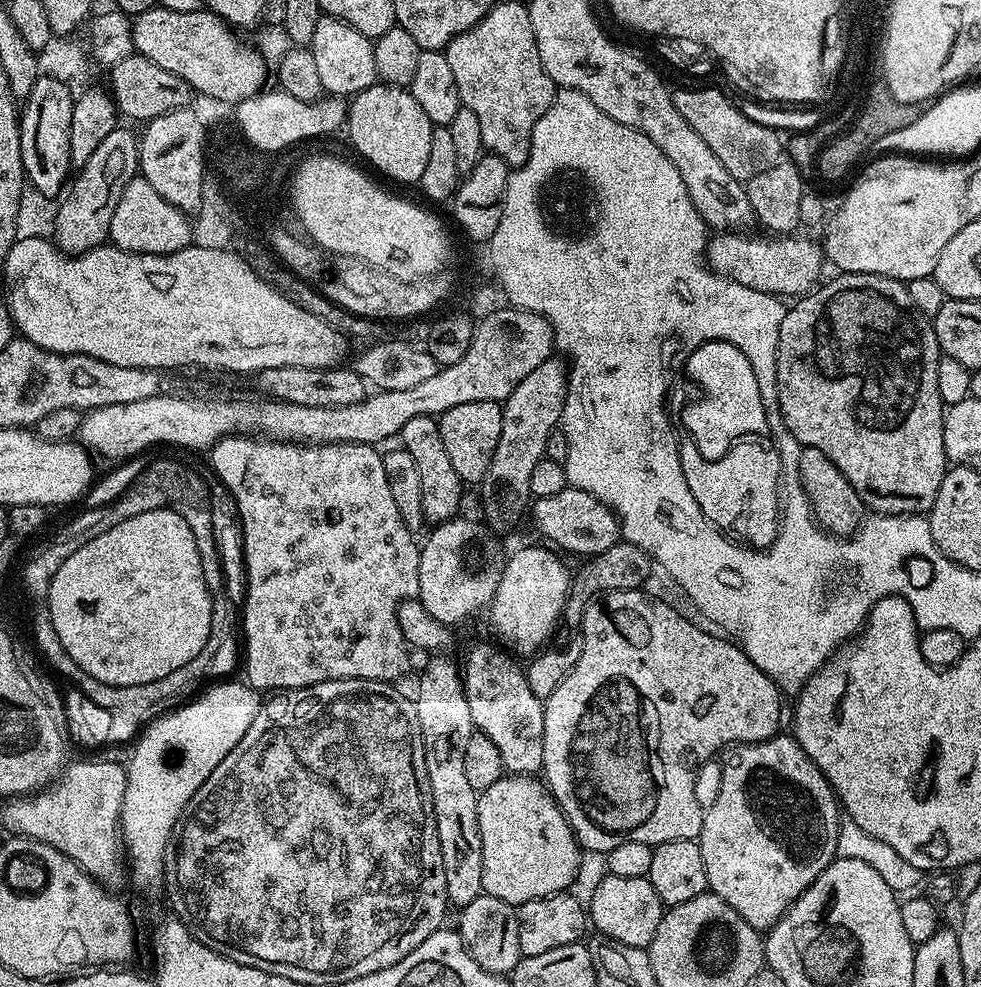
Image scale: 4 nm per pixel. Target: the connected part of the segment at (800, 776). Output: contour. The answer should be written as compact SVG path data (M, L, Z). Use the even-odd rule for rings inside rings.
M784 735L742 744L727 753L729 756L720 768L716 797L712 805L704 808L704 821L698 837L709 889L738 910L738 914L757 930L771 929L779 922L785 910L816 881L818 874L837 859L836 842L842 812L836 793L799 742L791 735Z

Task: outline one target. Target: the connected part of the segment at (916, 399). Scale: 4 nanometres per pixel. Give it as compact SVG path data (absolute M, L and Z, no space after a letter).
M846 272L836 274L829 284L821 283L815 290L799 297L796 304L787 309L782 318L782 326L778 330L778 346L776 361L778 362L778 406L782 410L782 418L794 434L801 446L822 450L838 470L854 486L858 498L865 509L886 516L910 516L927 514L932 511L934 498L938 498L938 486L942 486L942 478L950 461L944 453L944 409L946 405L938 394L938 362L941 358L940 343L936 337L933 321L907 303L908 286L903 280L895 280L882 274L862 274Z

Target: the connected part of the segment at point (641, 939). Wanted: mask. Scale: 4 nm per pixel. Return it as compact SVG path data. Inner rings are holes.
M605 875L605 880L596 884L590 904L590 924L599 935L609 936L626 946L647 949L660 925L660 919L666 911L661 904L654 886L647 876L638 878L618 878Z

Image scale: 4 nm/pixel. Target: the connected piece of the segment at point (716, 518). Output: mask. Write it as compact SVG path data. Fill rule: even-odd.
M684 438L679 441L680 461L682 462L682 474L686 483L690 486L690 492L698 502L700 512L709 524L739 538L745 545L756 550L767 550L776 540L778 521L782 515L782 473L780 470L780 455L775 447L764 444L748 444L752 442L735 443L724 457L716 461L707 461L698 452L692 439Z

